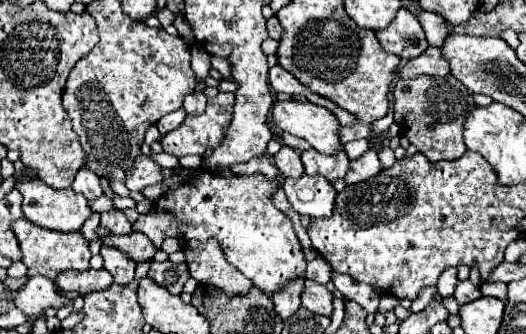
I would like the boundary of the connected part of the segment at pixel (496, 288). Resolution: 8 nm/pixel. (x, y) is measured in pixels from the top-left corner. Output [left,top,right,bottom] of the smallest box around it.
[481,283,507,301]

